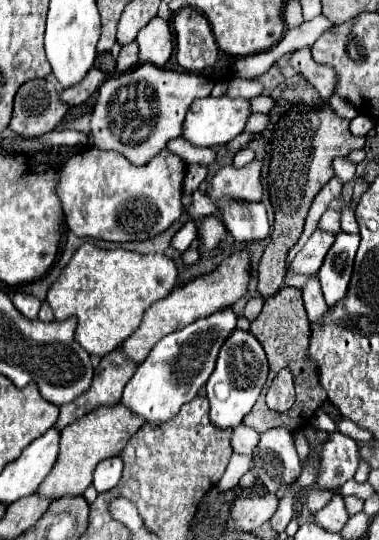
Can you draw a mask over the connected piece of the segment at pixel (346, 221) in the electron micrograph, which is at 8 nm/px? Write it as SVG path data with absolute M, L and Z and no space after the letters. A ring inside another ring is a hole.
M345 204L343 208L339 208L339 214L341 214L341 230L343 232L351 232L351 234L357 234L359 232L359 226L357 226L355 216L353 216L353 206Z

